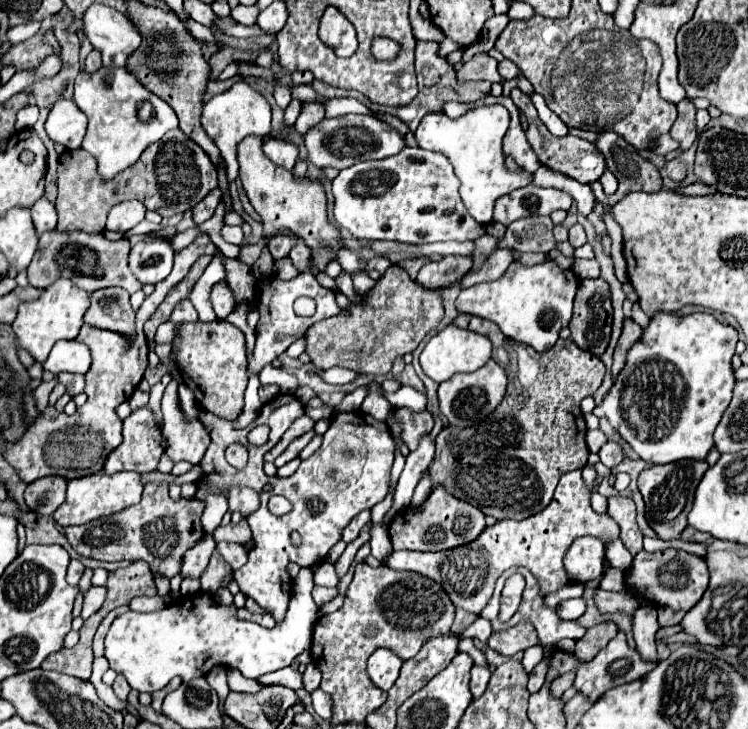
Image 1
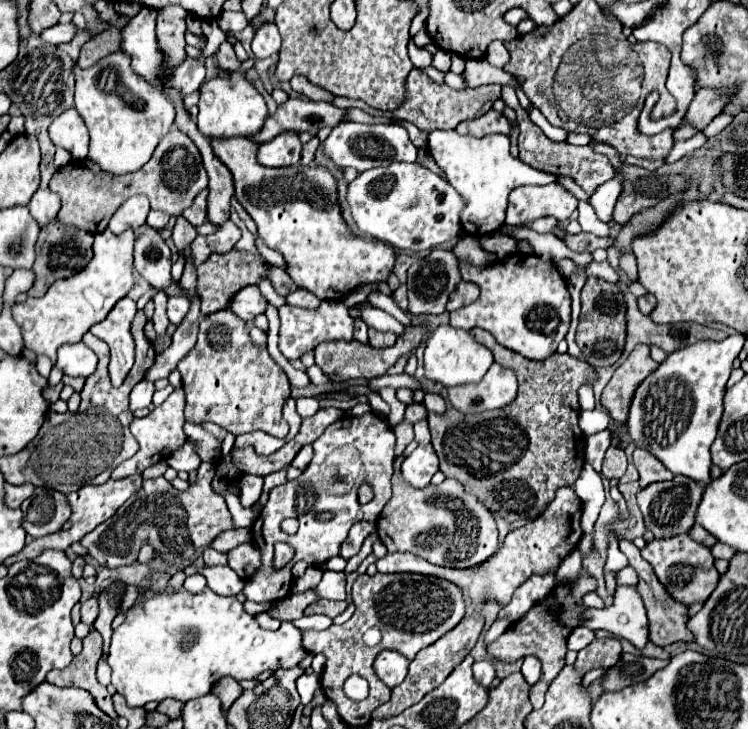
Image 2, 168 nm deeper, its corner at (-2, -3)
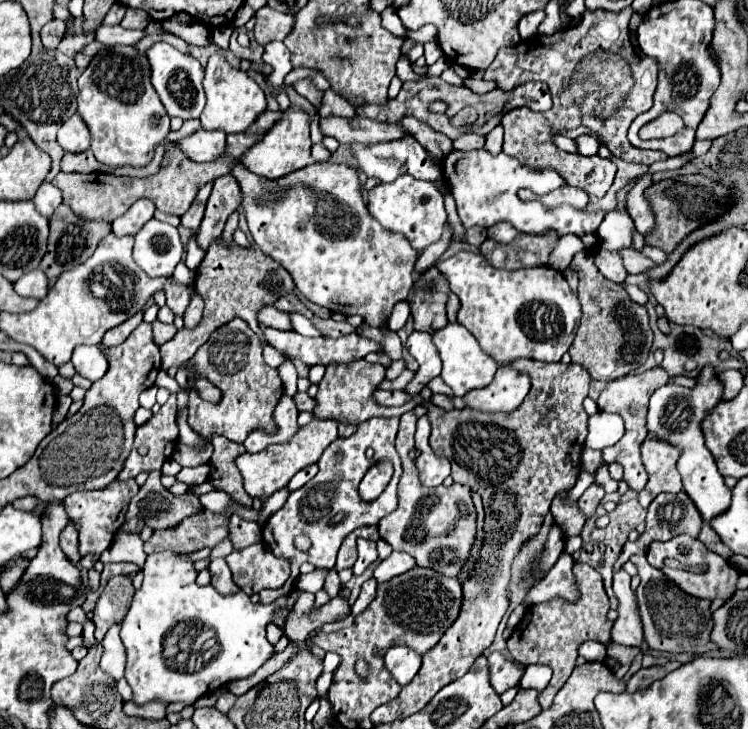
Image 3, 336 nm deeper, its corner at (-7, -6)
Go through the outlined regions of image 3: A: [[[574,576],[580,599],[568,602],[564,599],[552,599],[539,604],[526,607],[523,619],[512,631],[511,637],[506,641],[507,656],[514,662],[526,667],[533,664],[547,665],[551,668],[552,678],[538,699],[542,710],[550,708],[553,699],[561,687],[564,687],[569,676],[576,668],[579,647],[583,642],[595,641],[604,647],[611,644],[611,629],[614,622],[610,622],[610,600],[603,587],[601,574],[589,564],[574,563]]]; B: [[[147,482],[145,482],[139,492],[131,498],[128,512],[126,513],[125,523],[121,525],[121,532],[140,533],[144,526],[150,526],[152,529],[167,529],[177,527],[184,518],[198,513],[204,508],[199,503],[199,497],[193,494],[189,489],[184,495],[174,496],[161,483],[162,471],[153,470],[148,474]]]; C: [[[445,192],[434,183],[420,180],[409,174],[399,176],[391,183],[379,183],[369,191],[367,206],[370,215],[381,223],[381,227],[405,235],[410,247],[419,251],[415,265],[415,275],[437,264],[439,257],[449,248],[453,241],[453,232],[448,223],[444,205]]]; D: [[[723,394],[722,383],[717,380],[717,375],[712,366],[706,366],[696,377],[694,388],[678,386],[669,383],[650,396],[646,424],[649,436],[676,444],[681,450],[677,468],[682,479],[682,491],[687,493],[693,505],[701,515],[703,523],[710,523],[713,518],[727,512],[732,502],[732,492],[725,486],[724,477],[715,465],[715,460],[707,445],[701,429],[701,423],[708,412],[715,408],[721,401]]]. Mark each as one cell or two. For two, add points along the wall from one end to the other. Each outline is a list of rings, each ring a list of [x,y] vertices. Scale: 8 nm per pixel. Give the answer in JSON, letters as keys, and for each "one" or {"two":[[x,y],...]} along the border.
{"A":"one","B":"one","C":{"two":[[447,223],[444,225],[440,237],[420,252]]},"D":"one"}

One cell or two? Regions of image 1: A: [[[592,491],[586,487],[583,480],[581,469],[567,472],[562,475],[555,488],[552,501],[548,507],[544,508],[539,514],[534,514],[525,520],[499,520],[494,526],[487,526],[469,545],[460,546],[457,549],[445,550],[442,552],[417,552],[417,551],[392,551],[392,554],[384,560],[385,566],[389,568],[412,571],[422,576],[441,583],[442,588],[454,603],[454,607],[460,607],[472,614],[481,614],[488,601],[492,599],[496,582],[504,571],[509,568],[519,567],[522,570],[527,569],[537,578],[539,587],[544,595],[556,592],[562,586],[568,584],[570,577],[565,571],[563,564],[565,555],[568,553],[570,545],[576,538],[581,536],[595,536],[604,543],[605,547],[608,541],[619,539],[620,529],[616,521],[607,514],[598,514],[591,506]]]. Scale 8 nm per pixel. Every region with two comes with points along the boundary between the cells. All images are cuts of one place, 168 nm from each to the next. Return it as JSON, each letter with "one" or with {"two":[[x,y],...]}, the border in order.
{"A":"one"}

